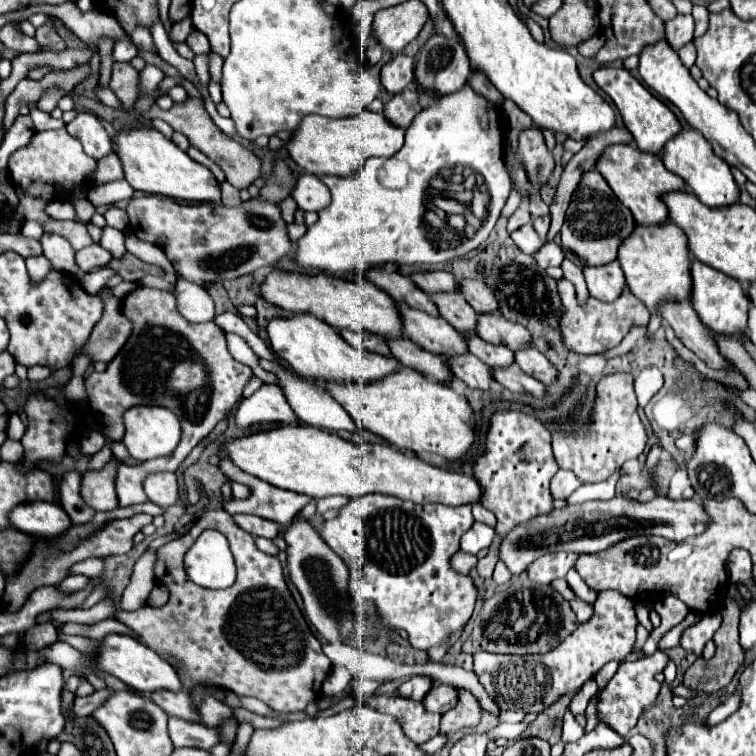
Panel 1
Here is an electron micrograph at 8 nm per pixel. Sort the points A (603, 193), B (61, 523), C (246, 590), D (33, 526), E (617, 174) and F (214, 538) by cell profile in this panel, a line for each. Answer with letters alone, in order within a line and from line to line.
A
B D
C
E
F

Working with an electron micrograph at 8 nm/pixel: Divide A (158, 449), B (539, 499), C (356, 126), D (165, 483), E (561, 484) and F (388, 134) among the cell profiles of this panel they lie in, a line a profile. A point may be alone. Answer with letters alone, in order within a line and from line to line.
A
B
C F
D
E

